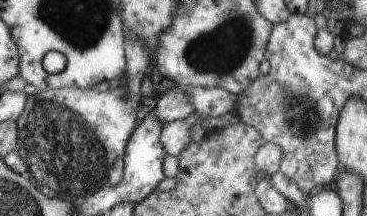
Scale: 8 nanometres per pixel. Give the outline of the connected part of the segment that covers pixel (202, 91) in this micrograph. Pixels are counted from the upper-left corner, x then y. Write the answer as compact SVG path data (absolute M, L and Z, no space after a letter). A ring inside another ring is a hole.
M190 87L191 104L194 110L205 117L218 117L233 113L236 95L219 87Z

